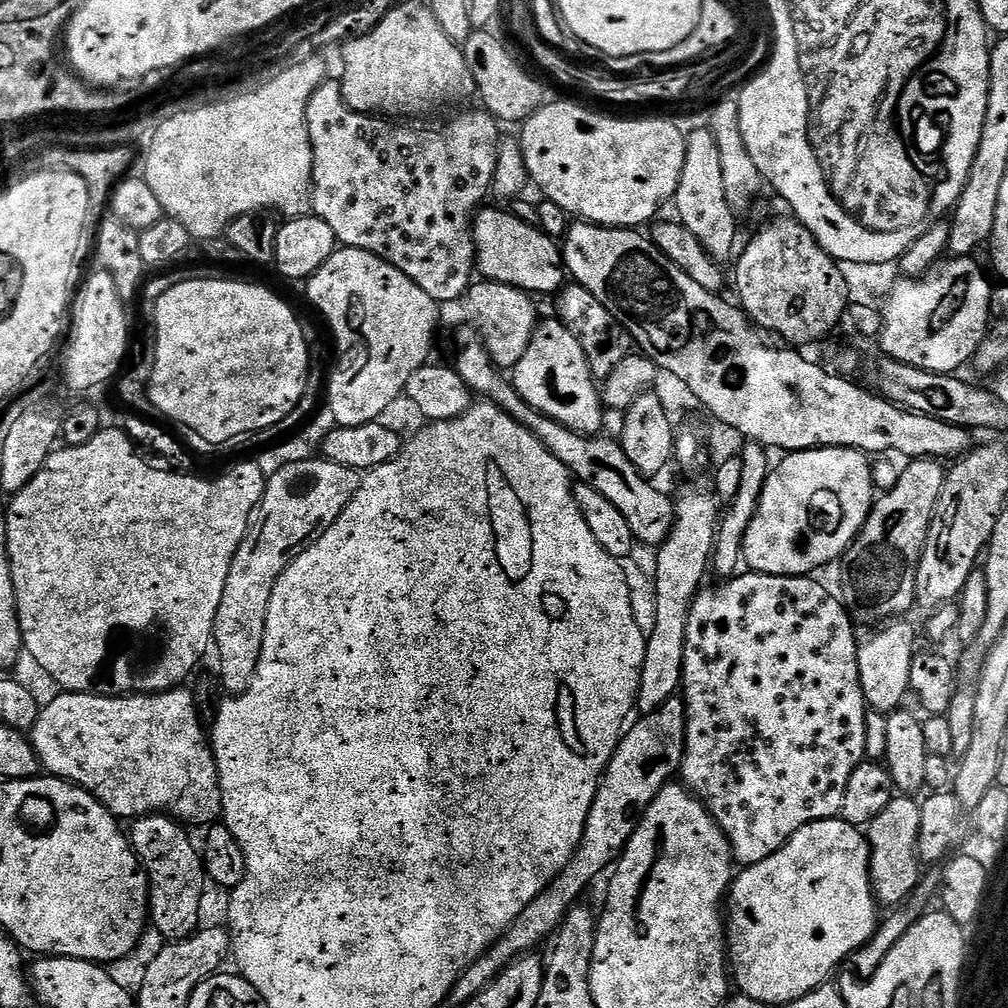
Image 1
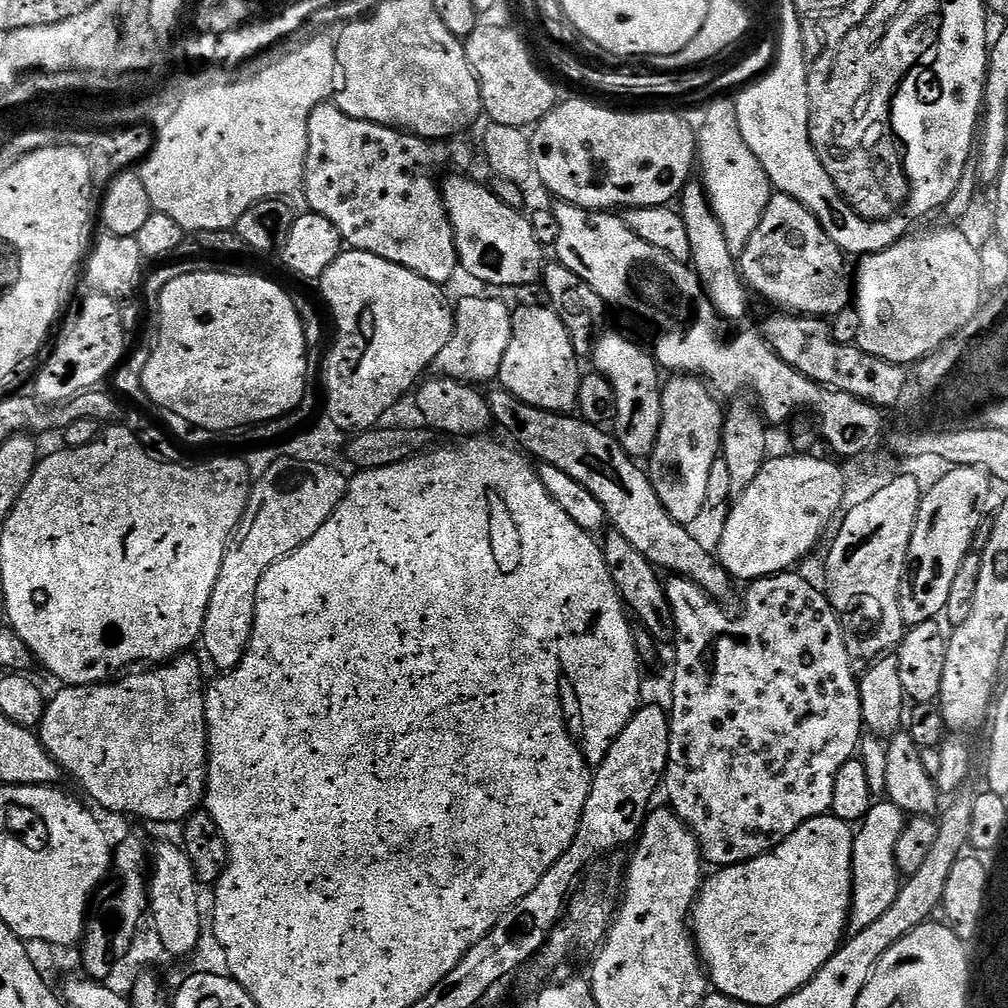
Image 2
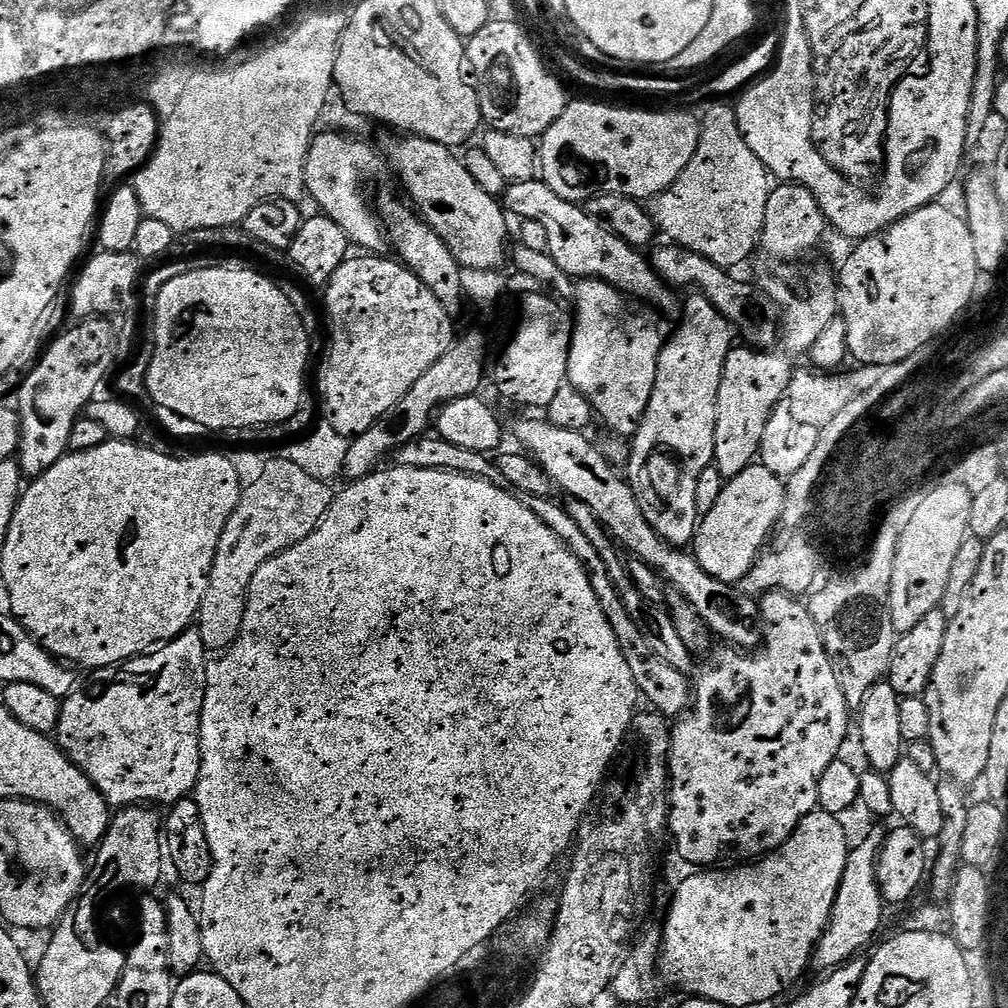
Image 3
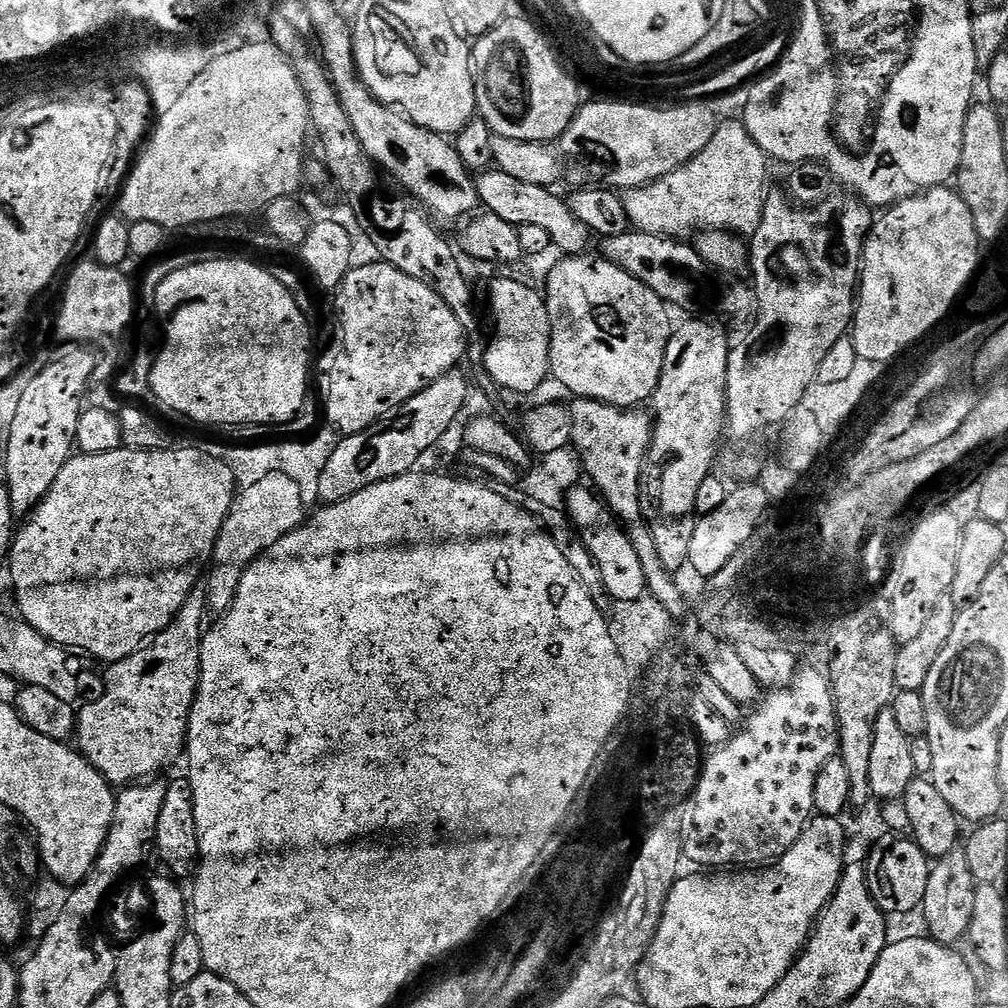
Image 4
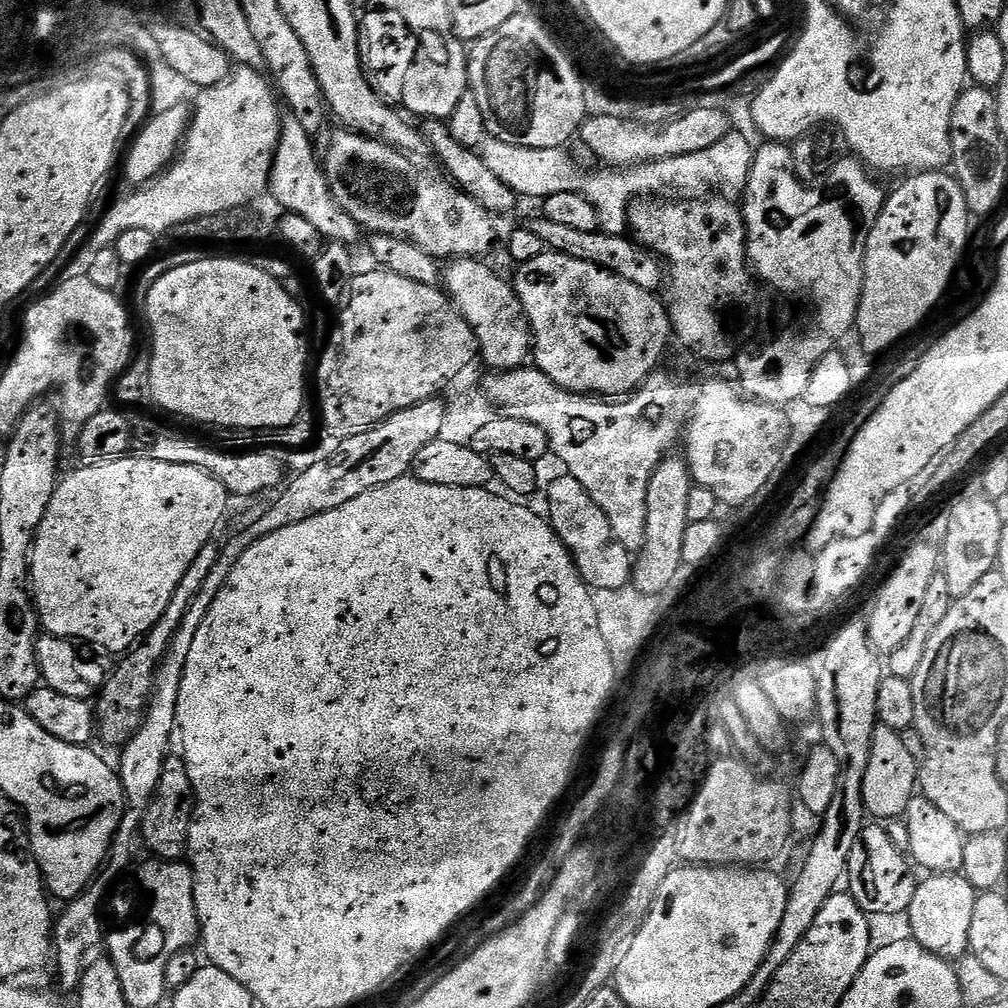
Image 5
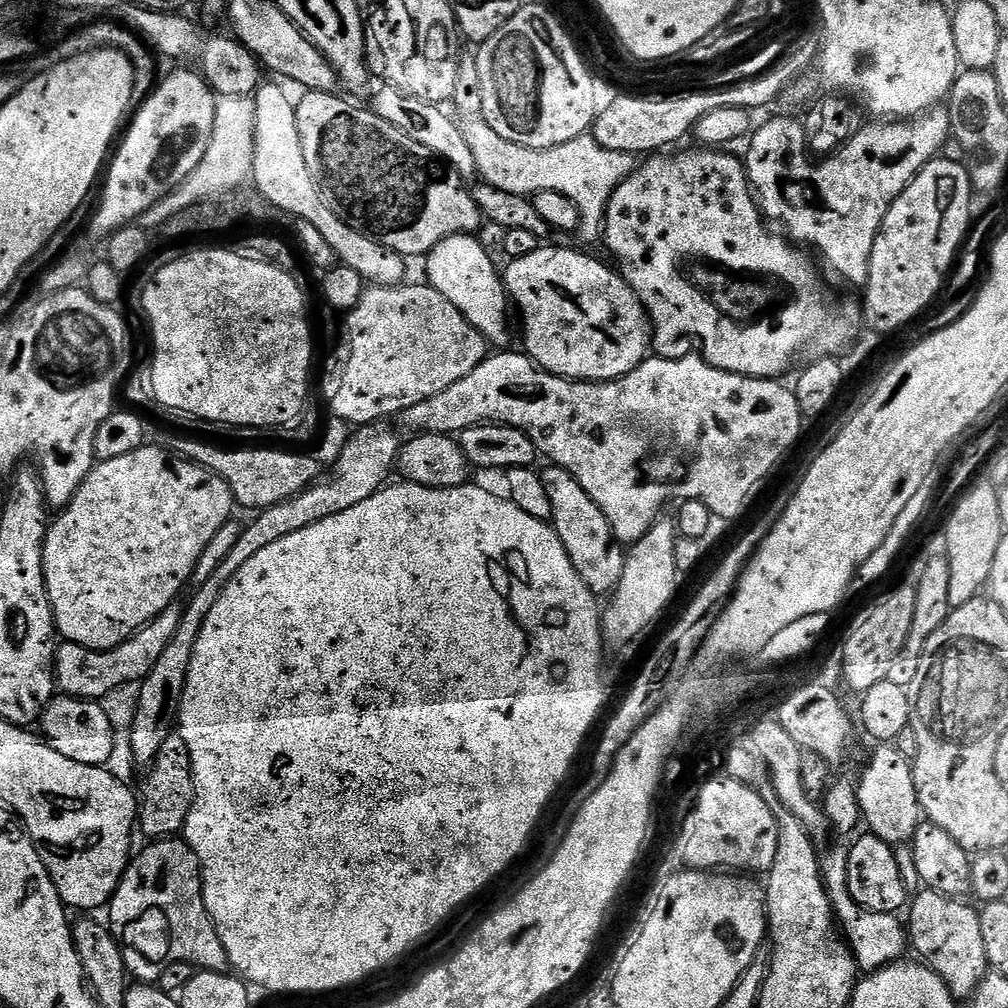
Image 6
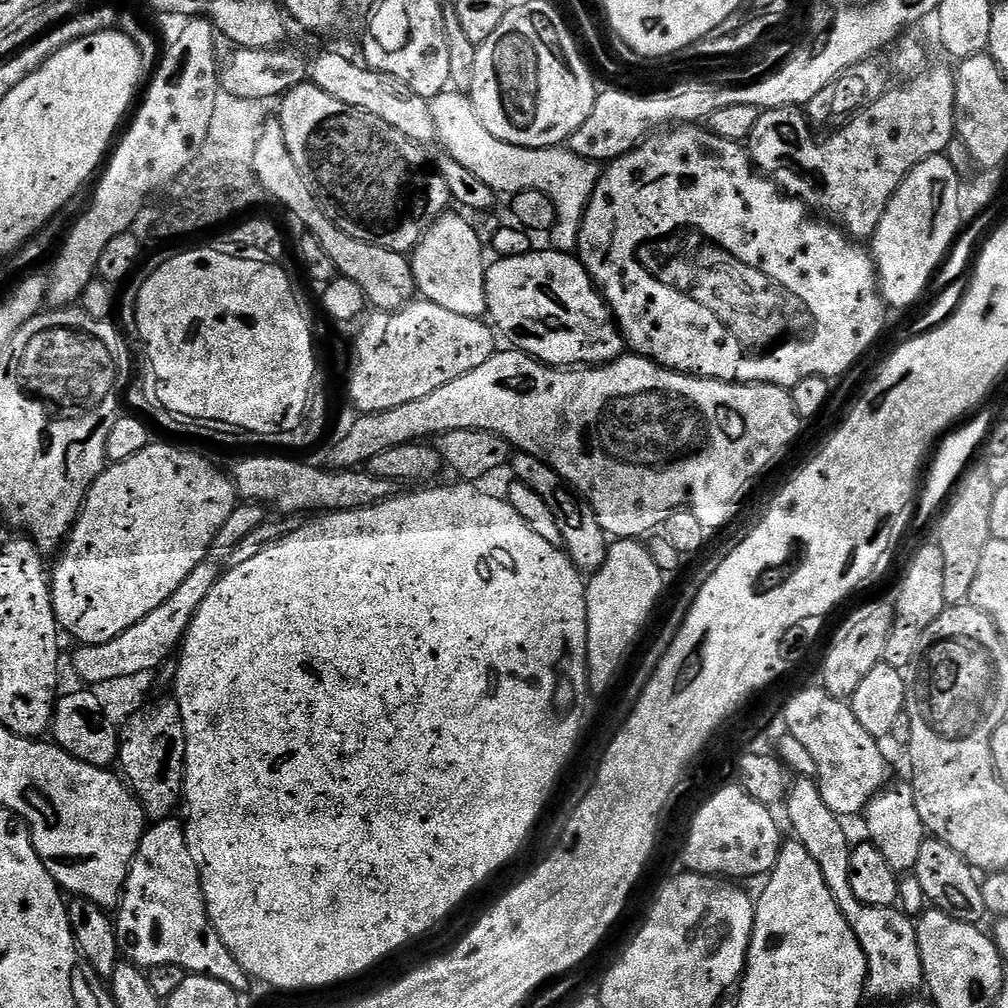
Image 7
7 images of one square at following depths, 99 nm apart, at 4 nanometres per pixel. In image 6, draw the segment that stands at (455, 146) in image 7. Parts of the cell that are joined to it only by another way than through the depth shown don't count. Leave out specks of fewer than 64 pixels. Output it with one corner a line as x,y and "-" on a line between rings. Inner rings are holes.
482,118
471,121
464,128
466,143
470,146
470,154
474,154
477,173
512,172
511,191
520,196
531,198
537,192
554,190
558,194
566,194
570,202
578,208
580,226
578,236
588,244
601,243
604,234
604,215
608,209
614,190
638,167
638,160
631,152
622,150
606,150
606,146
598,146
591,134
574,138
570,142
562,142
562,146
553,148
523,148
514,142
504,140
502,134
494,134
494,130

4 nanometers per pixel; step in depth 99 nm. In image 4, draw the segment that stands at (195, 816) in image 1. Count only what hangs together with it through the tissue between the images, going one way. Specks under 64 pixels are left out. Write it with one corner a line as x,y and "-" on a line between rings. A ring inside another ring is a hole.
197,586
186,598
186,602
182,606
182,610
178,610
178,614
174,618
174,622
170,622
170,626
166,626
166,630
162,630
158,635
152,637
151,641
138,649
134,654
130,654
126,658
117,660
107,665
108,673
105,674
104,680
102,676
102,691
97,695
96,699
85,703
79,709
76,718
76,730
74,733
75,743
78,745
80,755
85,756
101,774
108,779
108,783
113,786
134,785
137,782
147,781
149,778
159,777
163,768
168,768
176,759
181,759
182,753
186,748
188,739
188,719
190,718
190,710
196,701
196,691
200,685
200,643
204,641
206,631
206,623
204,624
204,615
209,615
208,606
208,590
207,587

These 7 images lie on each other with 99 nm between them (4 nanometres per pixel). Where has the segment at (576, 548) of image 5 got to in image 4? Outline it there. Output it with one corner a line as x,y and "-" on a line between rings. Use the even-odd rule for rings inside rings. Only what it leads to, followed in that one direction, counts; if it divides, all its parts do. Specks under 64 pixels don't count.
575,486
566,495
566,513
572,527
576,529
581,542
590,552
600,571
604,590
615,603
642,600
648,590
646,574
642,574
642,562
638,562
638,554
630,542
627,531
619,519
612,515
611,508
591,487

